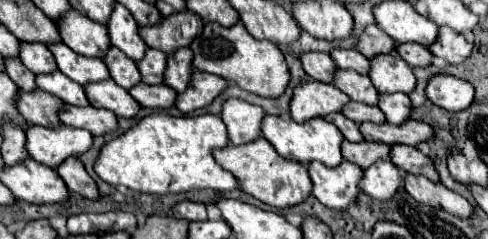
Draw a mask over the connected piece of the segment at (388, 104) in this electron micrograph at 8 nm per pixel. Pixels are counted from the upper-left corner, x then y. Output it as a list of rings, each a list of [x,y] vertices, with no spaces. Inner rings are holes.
[[[384,93],[384,95],[380,95],[378,107],[386,115],[388,123],[394,123],[394,125],[408,121],[410,115],[412,115],[412,101],[404,93],[392,93],[392,95]]]

